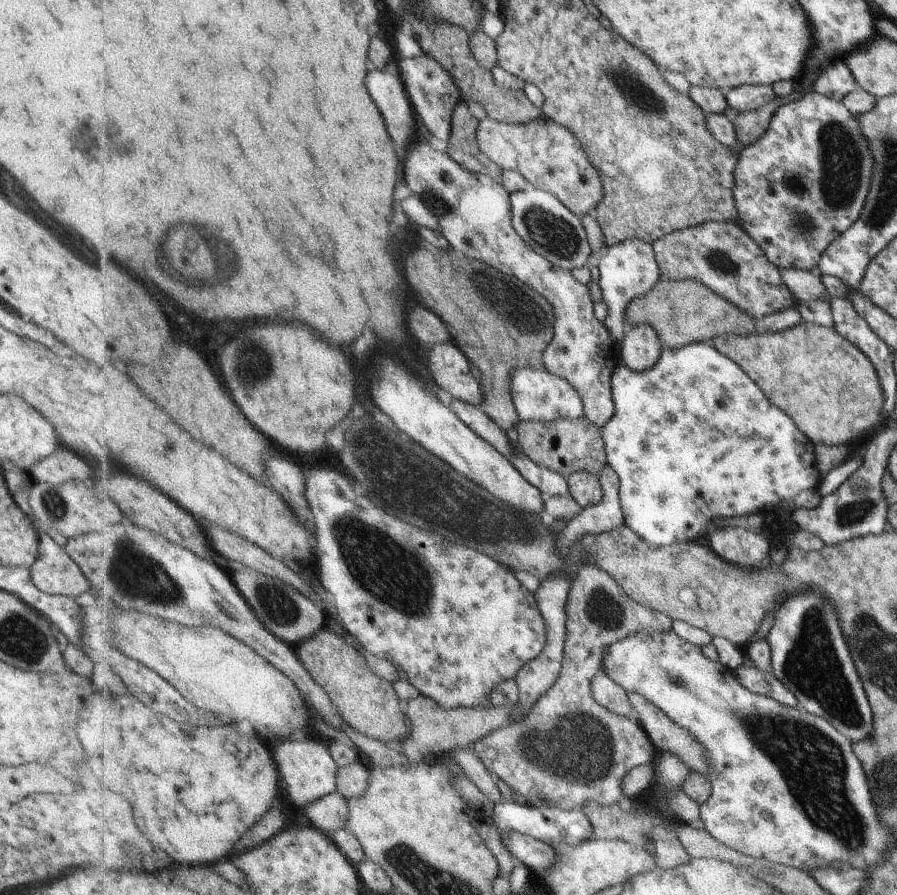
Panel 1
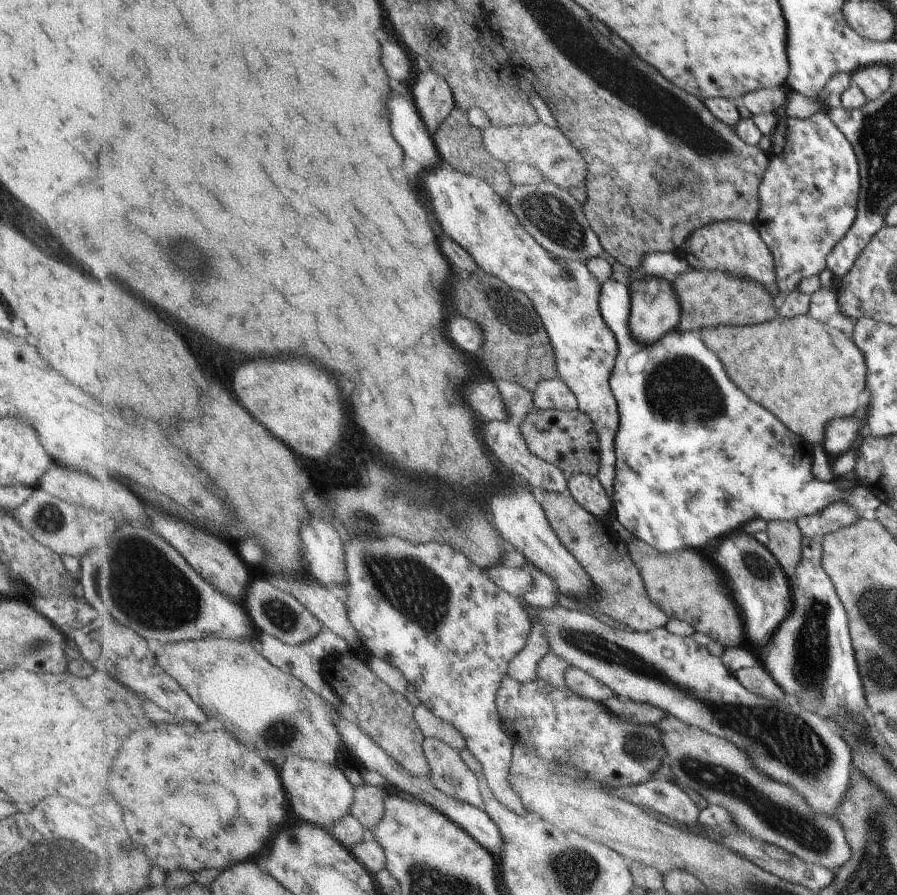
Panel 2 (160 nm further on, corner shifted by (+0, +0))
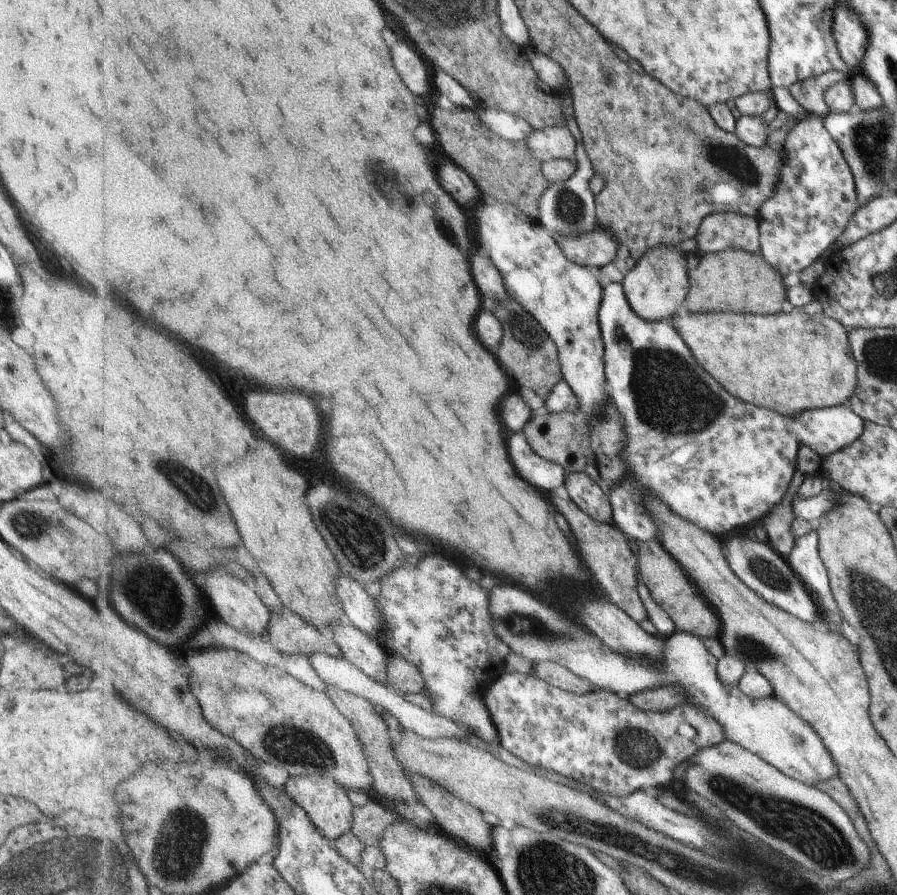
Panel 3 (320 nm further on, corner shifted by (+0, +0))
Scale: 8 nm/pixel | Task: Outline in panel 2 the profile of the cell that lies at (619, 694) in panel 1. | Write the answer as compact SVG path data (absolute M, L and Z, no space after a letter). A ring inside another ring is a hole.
M571 667L565 675L565 680L571 691L586 699L605 702L607 698L617 696L616 692L611 690L609 686L579 667Z

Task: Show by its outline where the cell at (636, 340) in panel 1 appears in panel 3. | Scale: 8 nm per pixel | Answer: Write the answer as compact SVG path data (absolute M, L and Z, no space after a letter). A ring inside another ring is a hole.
M661 243L636 261L621 283L637 314L650 321L672 320L685 307L686 296L690 291L690 271L688 257L682 248Z

